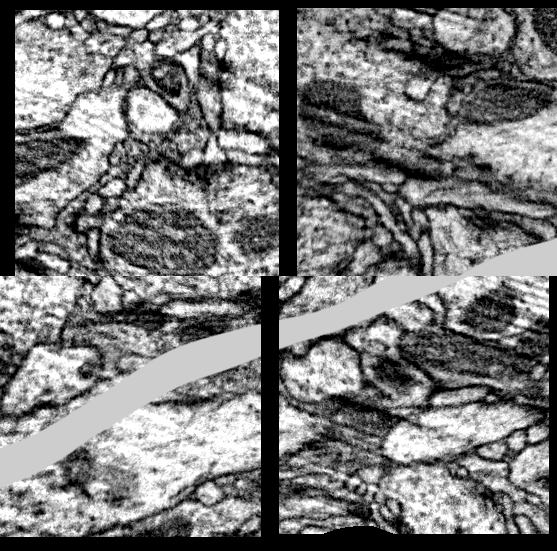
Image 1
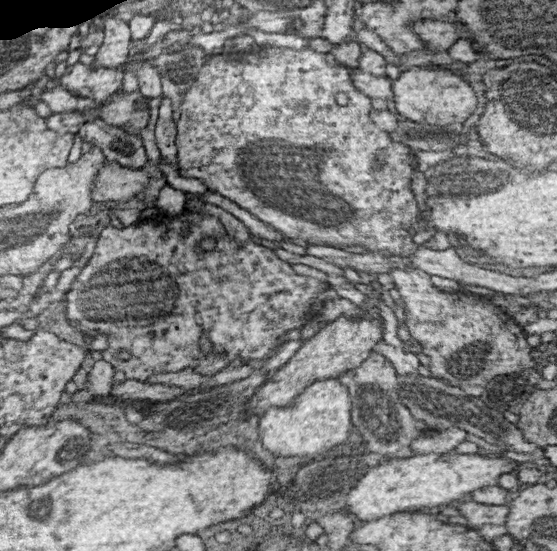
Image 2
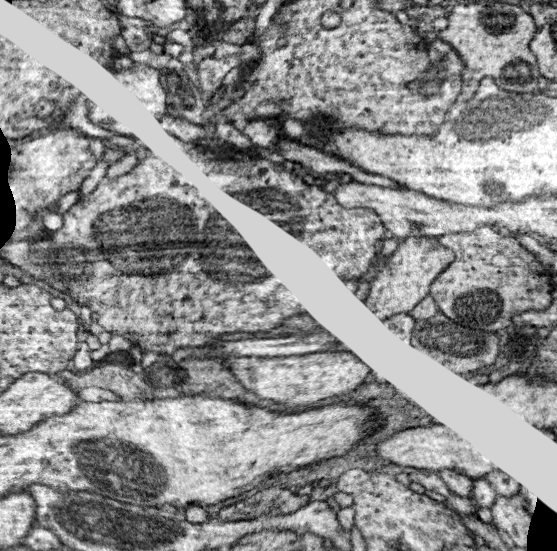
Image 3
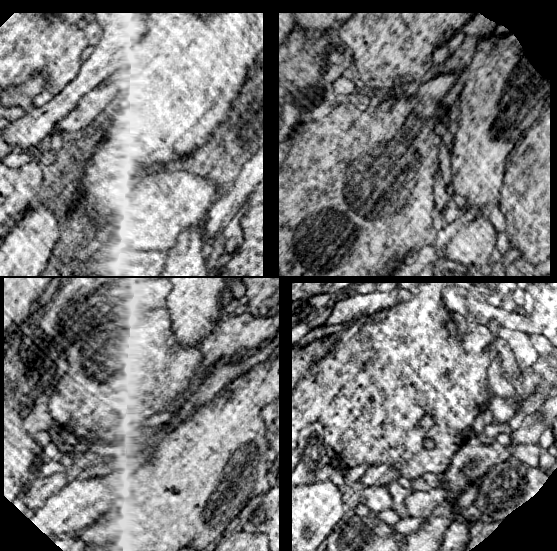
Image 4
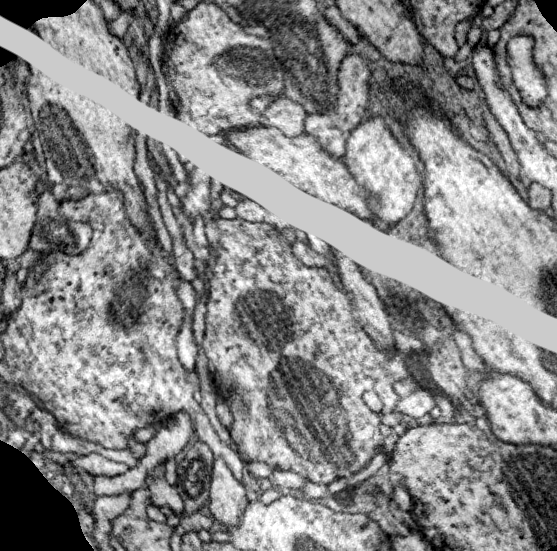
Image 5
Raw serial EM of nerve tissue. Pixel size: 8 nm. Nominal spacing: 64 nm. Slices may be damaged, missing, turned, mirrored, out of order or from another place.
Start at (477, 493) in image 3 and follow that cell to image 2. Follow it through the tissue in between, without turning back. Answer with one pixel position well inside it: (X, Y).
(510, 482)

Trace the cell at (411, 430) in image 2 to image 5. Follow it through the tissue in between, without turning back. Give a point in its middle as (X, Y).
(331, 130)

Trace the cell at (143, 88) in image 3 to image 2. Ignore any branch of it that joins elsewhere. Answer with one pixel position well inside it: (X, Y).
(111, 183)

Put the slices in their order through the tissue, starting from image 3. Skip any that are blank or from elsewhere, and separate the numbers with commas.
3, 4, 5, 1, 2

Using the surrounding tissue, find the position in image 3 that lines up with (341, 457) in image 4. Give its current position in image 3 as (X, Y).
(418, 45)

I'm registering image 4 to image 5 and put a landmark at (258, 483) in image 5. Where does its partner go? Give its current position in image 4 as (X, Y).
(446, 211)

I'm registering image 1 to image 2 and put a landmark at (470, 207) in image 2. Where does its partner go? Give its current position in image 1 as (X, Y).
(503, 130)

